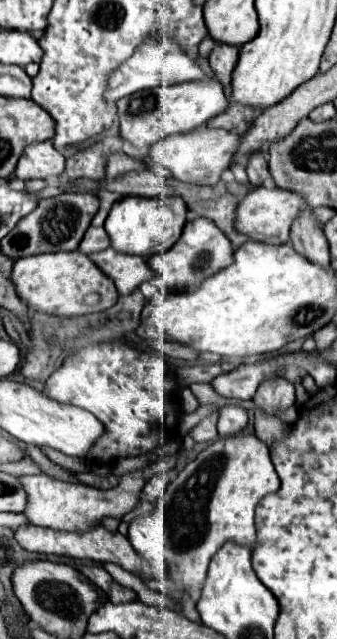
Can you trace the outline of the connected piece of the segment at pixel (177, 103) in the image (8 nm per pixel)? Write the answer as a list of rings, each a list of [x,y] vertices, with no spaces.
[[[184,82],[174,86],[162,86],[154,90],[140,90],[130,96],[124,96],[116,102],[118,116],[120,116],[120,132],[122,136],[136,146],[142,154],[150,150],[152,144],[158,140],[164,140],[172,134],[184,134],[192,132],[198,126],[204,126],[210,118],[218,116],[222,110],[226,110],[228,100],[224,86],[220,82]]]

